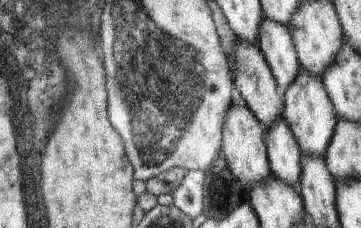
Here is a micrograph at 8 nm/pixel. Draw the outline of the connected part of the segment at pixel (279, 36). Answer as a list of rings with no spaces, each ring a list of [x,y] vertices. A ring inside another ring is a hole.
[[[264,16],[260,26],[258,45],[262,49],[271,72],[277,80],[280,96],[296,78],[301,64],[287,26]]]

